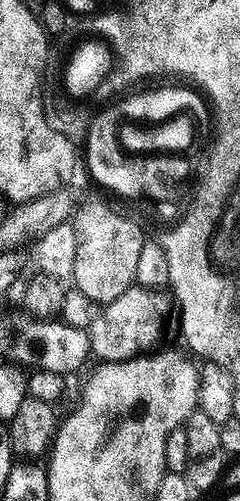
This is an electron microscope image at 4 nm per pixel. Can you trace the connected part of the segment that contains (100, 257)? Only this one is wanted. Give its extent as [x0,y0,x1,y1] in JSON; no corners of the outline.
[69,203,145,306]

